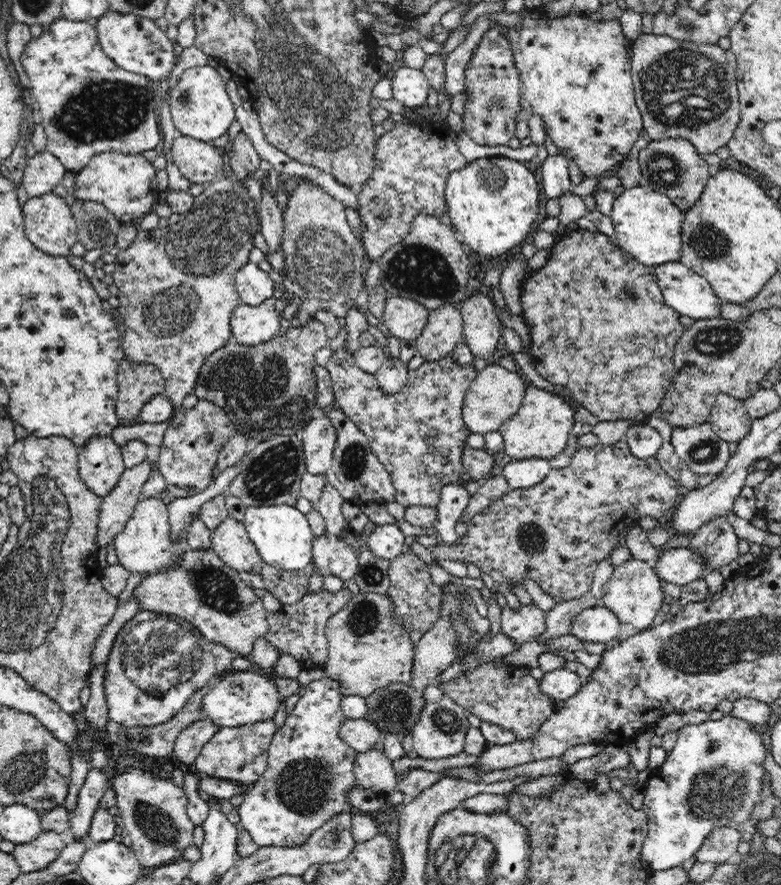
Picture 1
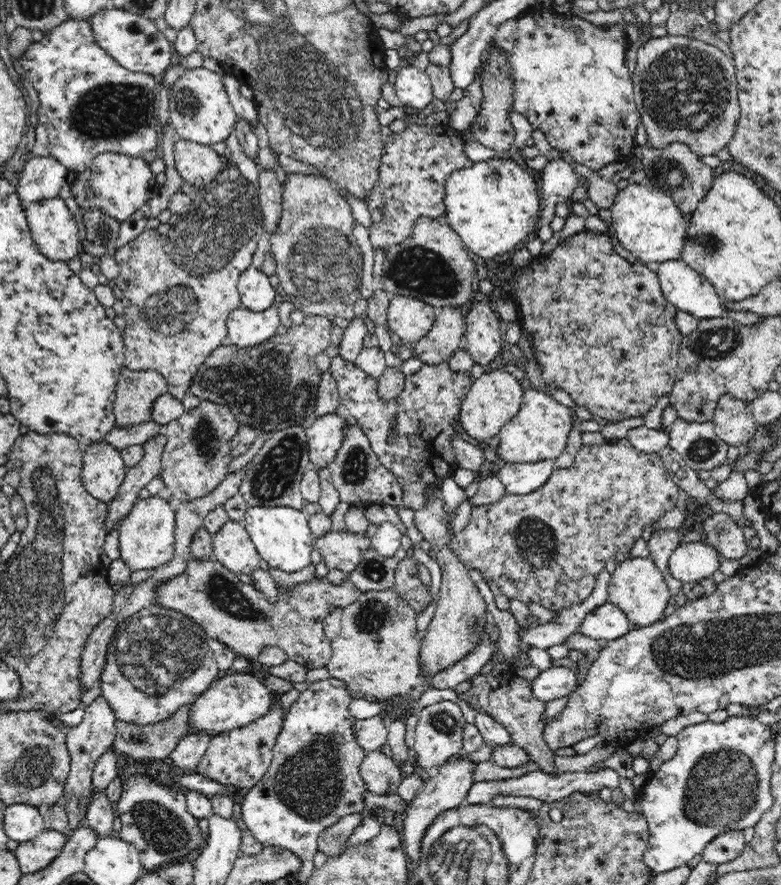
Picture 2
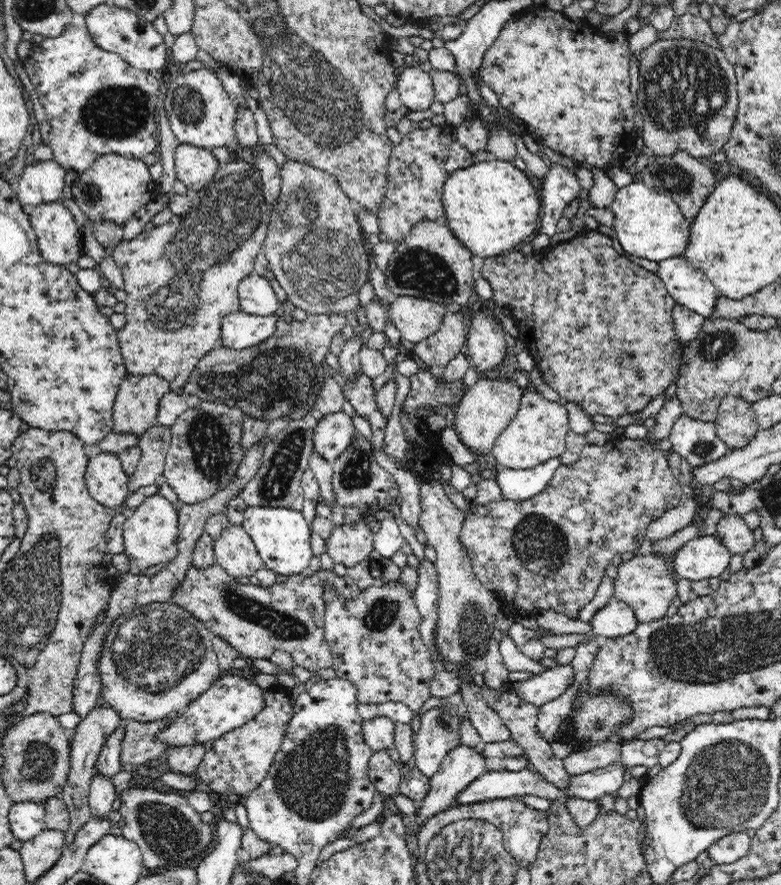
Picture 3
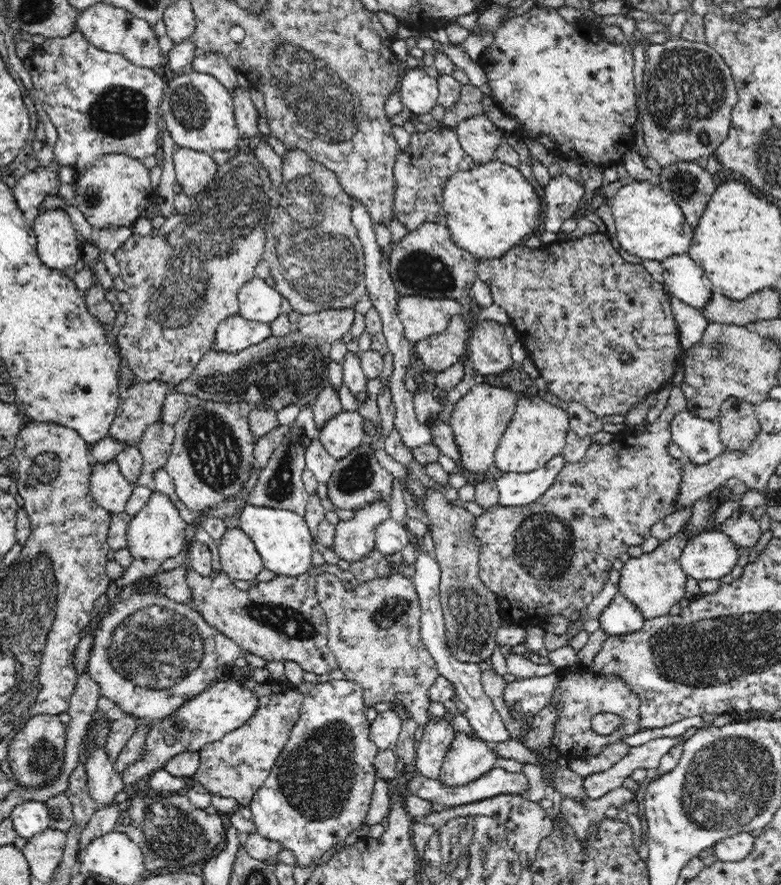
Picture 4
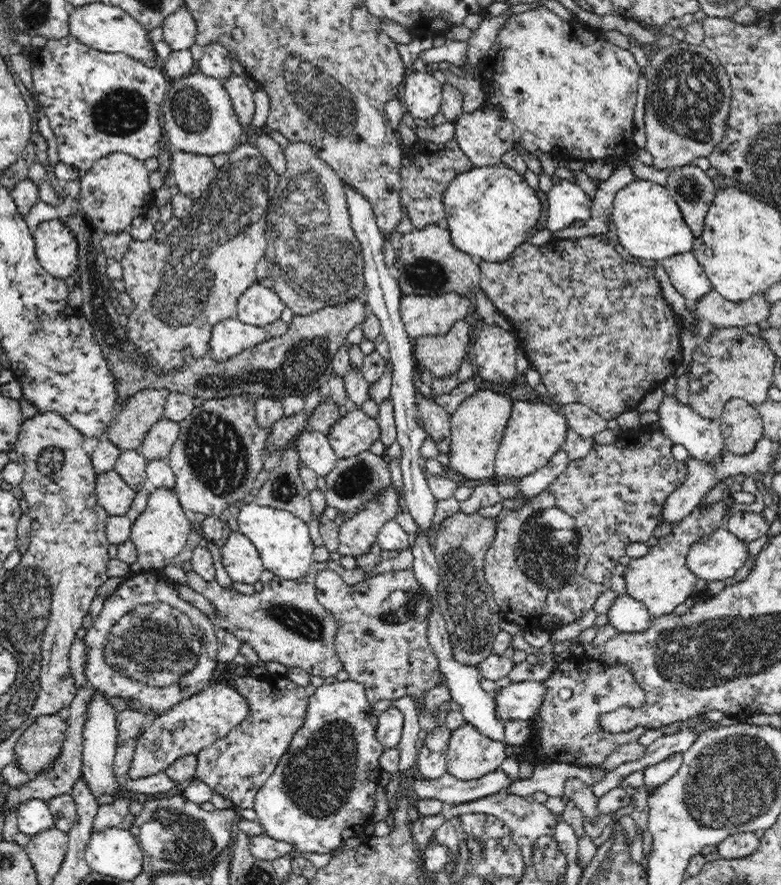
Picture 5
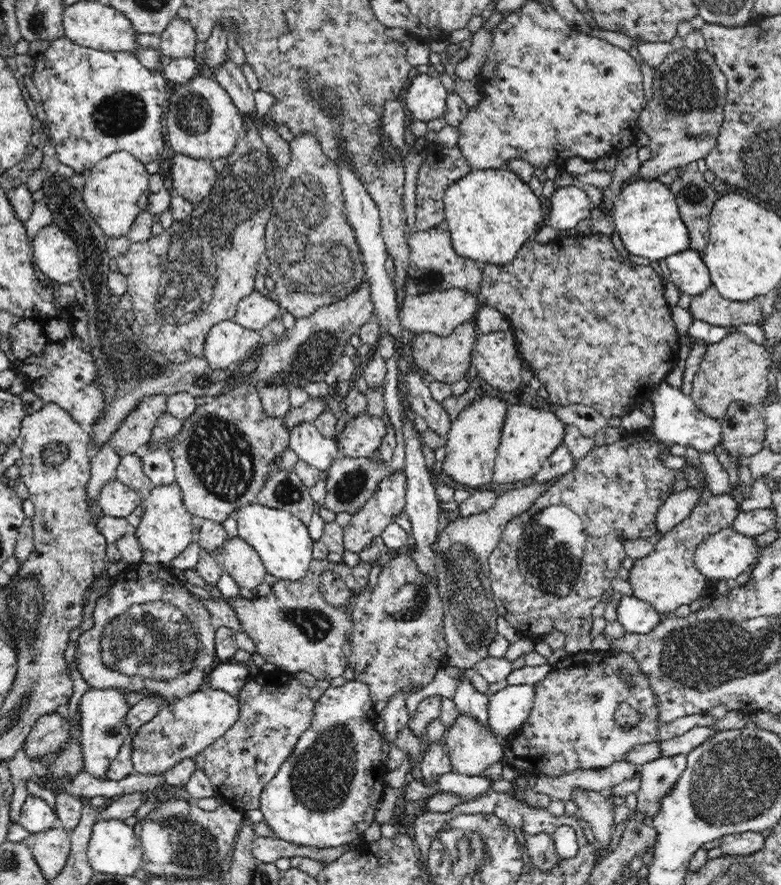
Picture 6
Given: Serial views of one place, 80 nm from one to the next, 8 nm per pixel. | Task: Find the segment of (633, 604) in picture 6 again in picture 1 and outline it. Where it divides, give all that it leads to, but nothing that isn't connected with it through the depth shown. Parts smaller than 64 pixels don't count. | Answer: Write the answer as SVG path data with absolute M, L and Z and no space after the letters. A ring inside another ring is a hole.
M596 605L578 613L571 634L579 640L610 642L620 634L622 622L606 605Z

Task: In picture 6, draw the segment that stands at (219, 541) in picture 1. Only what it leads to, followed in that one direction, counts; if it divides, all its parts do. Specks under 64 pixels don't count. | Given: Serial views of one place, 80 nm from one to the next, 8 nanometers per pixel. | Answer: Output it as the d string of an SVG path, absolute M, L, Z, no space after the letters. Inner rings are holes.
M240 537L228 539L223 548L223 571L240 587L258 590L268 575L260 555Z

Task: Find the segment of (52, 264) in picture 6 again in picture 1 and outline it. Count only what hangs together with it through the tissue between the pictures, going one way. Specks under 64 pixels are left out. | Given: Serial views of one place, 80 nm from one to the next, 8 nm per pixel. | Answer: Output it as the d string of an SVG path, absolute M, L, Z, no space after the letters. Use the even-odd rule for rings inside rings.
M57 192L48 193L38 198L29 198L21 206L24 215L24 224L27 237L43 253L55 257L67 257L71 248L76 244L78 227L71 208Z

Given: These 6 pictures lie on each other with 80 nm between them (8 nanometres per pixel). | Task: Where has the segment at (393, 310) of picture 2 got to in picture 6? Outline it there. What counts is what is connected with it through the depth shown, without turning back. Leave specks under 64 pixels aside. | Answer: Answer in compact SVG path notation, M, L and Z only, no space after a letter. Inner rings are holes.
M450 288L448 290L434 291L416 296L406 296L399 318L403 328L411 332L432 332L438 336L448 336L457 326L464 323L474 322L480 304L476 293L466 292L461 288Z

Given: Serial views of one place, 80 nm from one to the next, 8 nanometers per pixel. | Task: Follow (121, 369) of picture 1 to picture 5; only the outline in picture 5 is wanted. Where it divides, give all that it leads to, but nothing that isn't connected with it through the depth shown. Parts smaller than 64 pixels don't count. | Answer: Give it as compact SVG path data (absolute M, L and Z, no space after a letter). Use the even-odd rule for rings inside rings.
M144 389L130 397L105 433L105 438L121 452L141 446L156 421L163 417L168 389Z

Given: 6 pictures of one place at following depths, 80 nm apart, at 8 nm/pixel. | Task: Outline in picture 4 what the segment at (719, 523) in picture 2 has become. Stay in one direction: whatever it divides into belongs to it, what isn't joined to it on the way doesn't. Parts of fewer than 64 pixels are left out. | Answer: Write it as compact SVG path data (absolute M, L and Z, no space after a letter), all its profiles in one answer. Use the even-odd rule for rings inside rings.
M740 511L732 517L728 517L717 528L727 534L738 548L753 546L763 536L759 519L754 518L750 512L746 513L745 511Z

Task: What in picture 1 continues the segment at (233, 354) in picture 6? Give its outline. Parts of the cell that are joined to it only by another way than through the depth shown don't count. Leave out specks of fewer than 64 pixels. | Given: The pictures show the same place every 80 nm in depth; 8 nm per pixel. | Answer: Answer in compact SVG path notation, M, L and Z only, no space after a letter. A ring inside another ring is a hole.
M272 296L256 306L238 305L230 316L231 341L254 346L274 337L280 330L279 304L279 296Z

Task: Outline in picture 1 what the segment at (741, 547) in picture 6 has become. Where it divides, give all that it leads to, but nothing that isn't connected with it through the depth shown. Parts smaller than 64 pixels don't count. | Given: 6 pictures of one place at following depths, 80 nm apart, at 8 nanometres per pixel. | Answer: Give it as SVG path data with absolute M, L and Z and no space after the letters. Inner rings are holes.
M688 546L664 551L660 562L655 565L655 571L662 580L684 586L684 584L704 579L710 569L703 554Z

